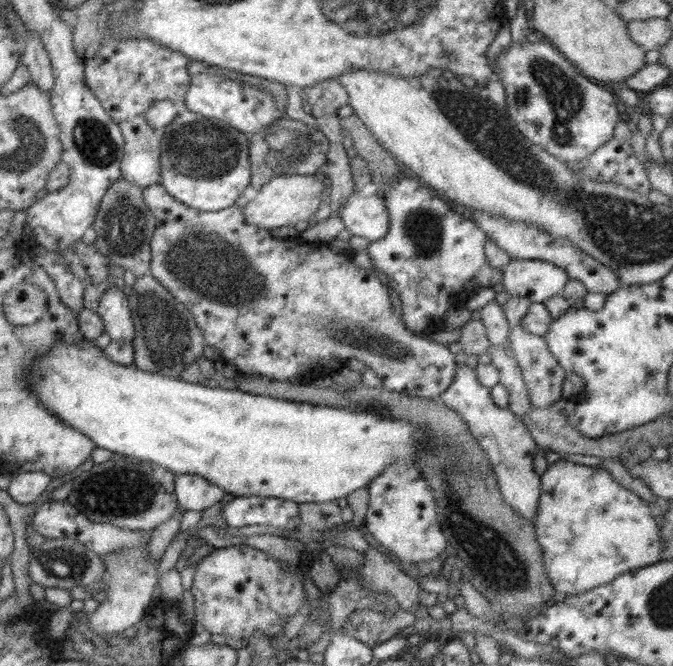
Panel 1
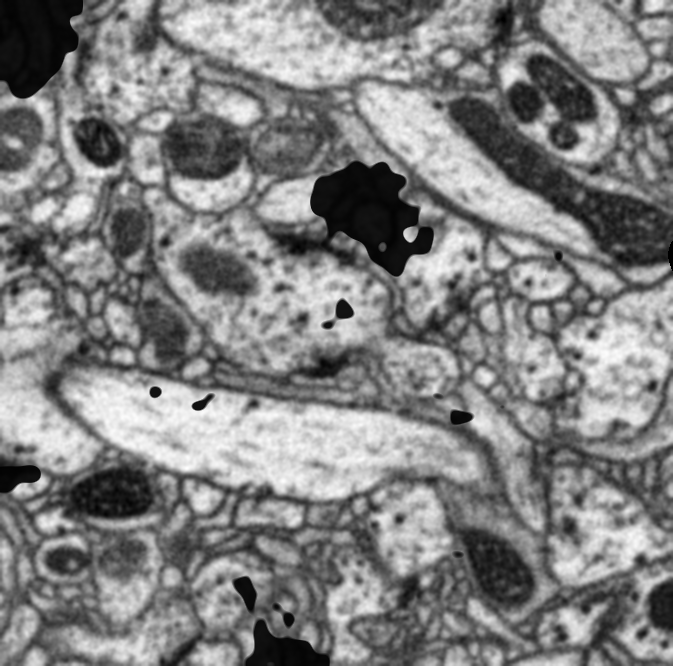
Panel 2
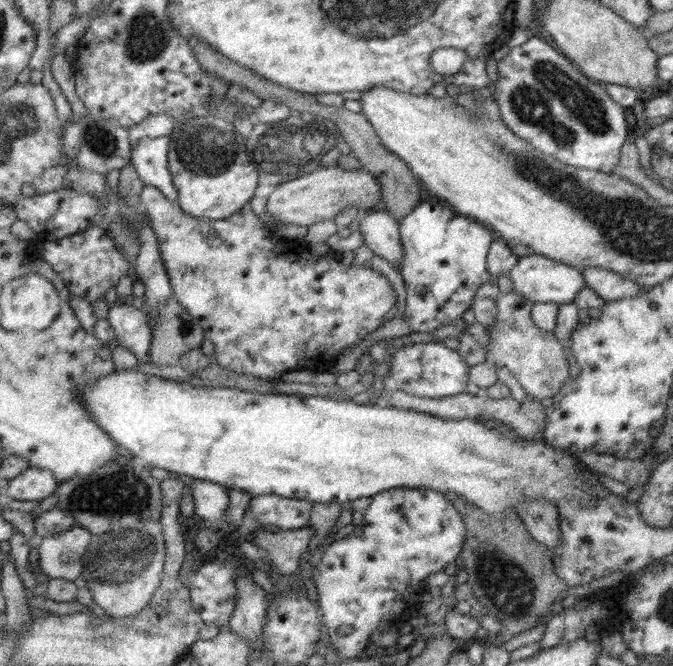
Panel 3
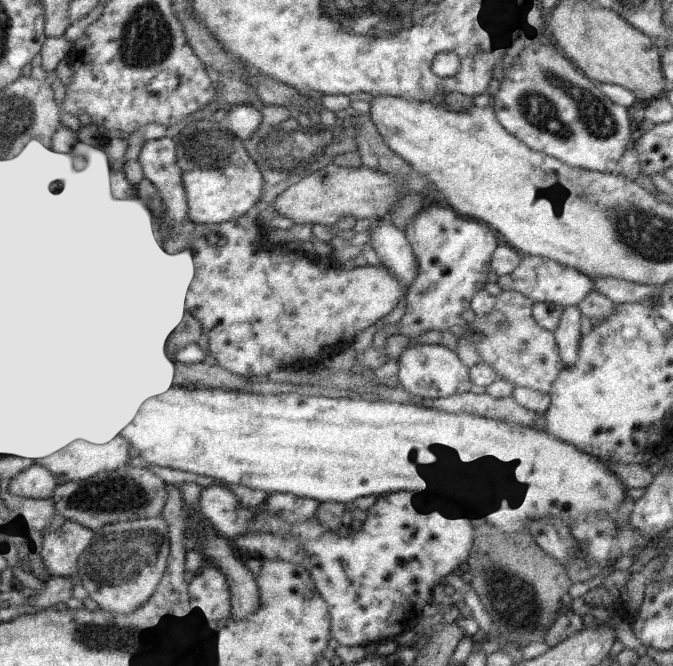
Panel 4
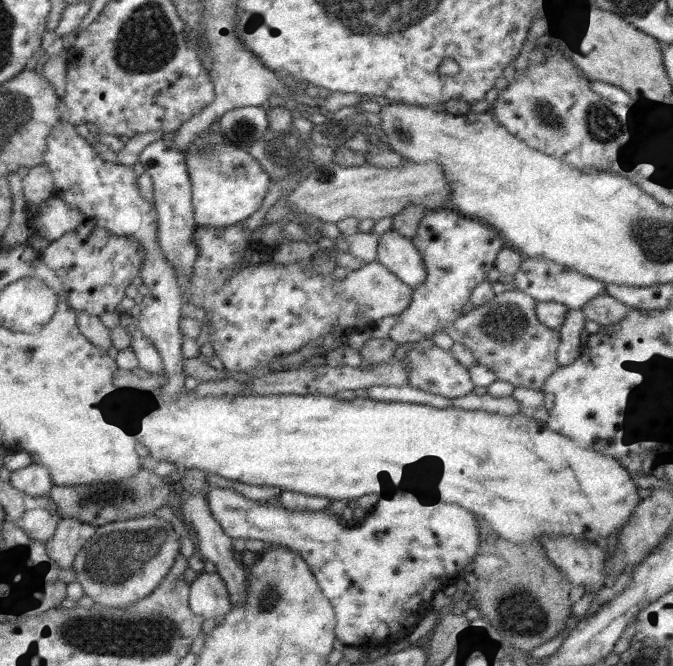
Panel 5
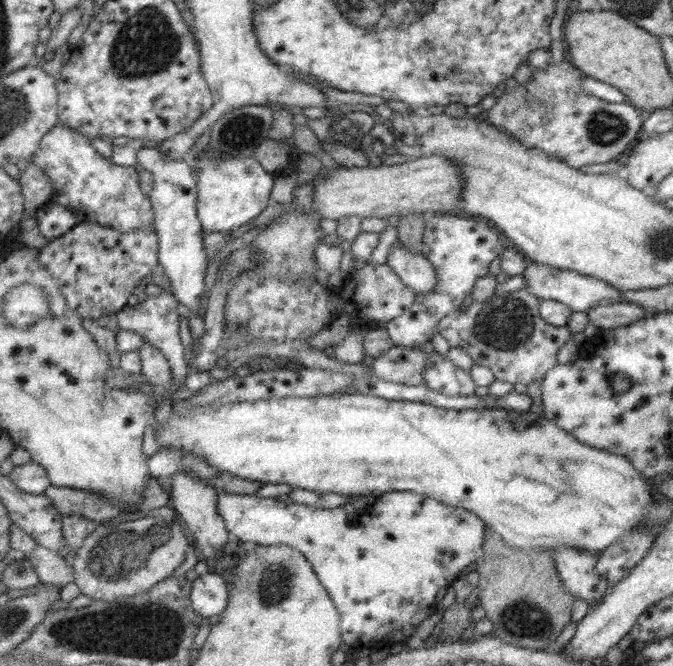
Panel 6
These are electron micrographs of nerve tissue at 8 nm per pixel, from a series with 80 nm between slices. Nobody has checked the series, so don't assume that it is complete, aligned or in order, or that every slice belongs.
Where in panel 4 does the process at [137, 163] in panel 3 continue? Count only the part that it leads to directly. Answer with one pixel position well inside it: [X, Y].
[158, 159]

